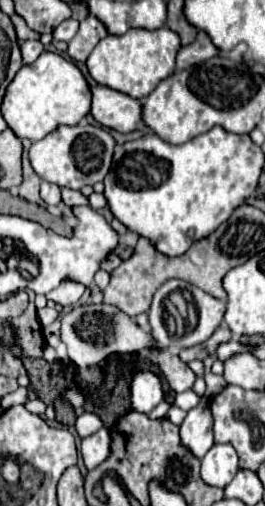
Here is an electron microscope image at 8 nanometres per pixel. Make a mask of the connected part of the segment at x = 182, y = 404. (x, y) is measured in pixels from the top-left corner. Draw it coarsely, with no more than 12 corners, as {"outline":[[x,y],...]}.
{"outline":[[190,391],[178,393],[174,405],[184,411],[200,405],[202,397]]}

